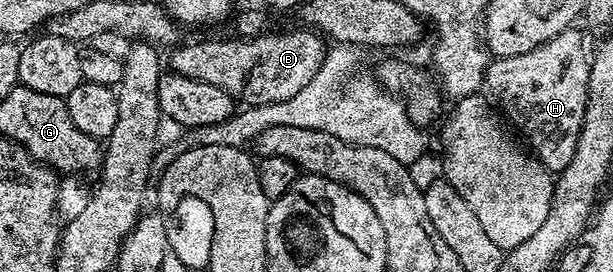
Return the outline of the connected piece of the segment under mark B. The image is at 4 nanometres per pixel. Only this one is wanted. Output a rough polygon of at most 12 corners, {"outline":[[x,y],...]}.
{"outline":[[314,29],[179,43],[169,72],[250,107],[300,95],[327,60]]}

